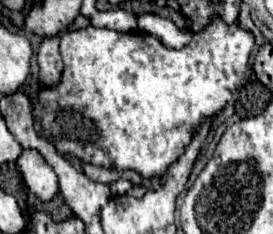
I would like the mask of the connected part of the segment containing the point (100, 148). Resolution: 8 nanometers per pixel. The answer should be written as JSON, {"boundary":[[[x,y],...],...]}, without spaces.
{"boundary":[[[212,16],[182,50],[166,48],[158,38],[146,32],[116,32],[94,26],[66,32],[62,36],[64,70],[60,84],[54,88],[40,88],[34,94],[34,118],[40,120],[46,136],[52,136],[58,154],[74,156],[94,166],[134,170],[142,178],[154,178],[166,172],[184,154],[196,128],[202,126],[204,120],[224,110],[248,68],[254,46],[256,40],[250,30],[242,28],[238,22],[228,24],[220,16]]]}

